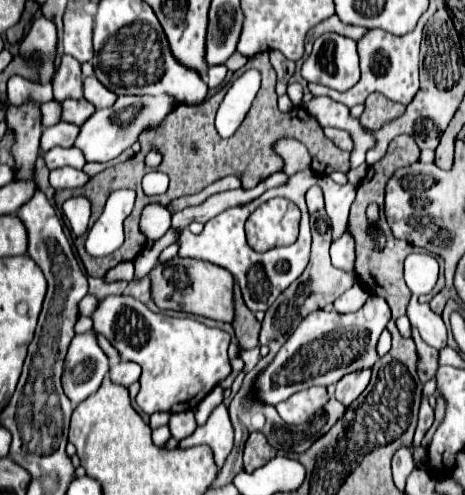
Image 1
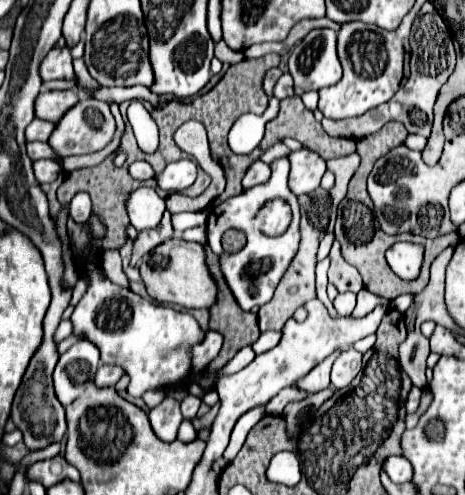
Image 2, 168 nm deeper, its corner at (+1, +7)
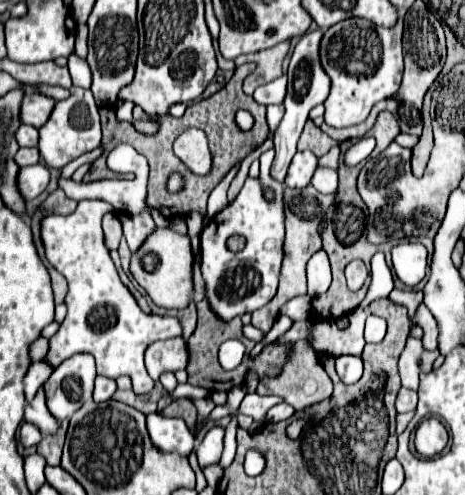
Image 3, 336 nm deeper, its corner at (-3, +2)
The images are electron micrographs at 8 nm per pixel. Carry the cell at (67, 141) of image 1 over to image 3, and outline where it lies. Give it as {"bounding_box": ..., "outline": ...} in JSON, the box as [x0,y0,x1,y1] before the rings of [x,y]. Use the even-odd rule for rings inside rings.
{"bounding_box":[17,125,39,147],"outline":[[[21,125],[21,129],[17,131],[17,141],[21,147],[37,147],[39,131],[31,125]]]}

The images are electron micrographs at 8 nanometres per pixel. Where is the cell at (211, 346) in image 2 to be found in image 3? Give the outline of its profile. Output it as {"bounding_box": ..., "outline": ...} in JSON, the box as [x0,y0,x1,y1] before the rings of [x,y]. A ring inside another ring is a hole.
{"bounding_box":[145,337,189,381],"outline":[[[183,337],[157,341],[145,353],[145,365],[153,381],[159,381],[159,377],[167,371],[185,369],[187,363],[189,363],[189,349]]]}

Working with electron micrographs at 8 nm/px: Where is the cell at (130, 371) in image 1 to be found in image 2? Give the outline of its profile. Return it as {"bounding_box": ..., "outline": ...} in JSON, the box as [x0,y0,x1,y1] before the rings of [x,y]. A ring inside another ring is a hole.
{"bounding_box":[95,366,123,388],"outline":[[[99,366],[97,374],[95,374],[95,386],[97,388],[107,388],[107,386],[115,386],[117,380],[123,376],[123,368],[119,366]]]}

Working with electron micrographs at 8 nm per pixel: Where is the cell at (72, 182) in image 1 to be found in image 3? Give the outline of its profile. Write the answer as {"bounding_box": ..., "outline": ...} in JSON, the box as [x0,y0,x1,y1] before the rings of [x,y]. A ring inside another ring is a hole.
{"bounding_box":[19,163,51,201],"outline":[[[37,163],[37,165],[31,165],[31,167],[21,167],[19,185],[21,185],[23,197],[27,201],[31,201],[37,195],[41,195],[47,189],[49,179],[51,179],[51,171],[43,163]]]}

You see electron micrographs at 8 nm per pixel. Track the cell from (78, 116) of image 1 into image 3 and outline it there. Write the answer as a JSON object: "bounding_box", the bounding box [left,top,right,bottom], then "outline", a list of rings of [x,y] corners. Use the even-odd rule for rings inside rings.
{"bounding_box":[21,91,55,129],"outline":[[[29,91],[29,97],[25,97],[21,105],[21,121],[41,129],[41,125],[45,125],[45,121],[51,117],[53,107],[55,107],[55,99]]]}

